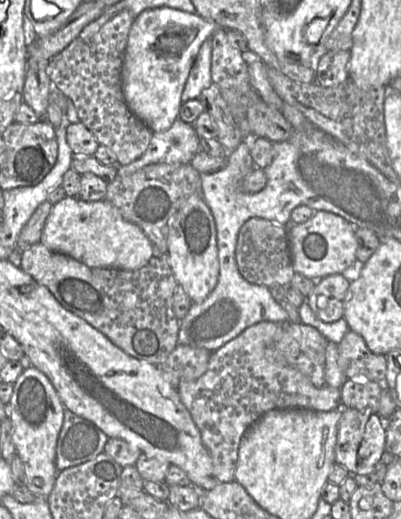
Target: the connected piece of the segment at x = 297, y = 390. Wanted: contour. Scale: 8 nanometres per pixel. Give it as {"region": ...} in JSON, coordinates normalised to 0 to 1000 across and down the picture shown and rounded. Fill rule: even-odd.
{"region":[[[653,618],[613,632],[591,649],[526,680],[516,713],[501,726],[479,734],[456,734],[444,744],[449,769],[499,832],[504,854],[529,886],[534,917],[549,929],[584,925],[601,844],[616,825],[663,794],[723,786],[783,792],[825,792],[850,786],[850,748],[815,742],[786,746],[746,713],[693,699],[678,686],[678,661],[698,624]]]}

